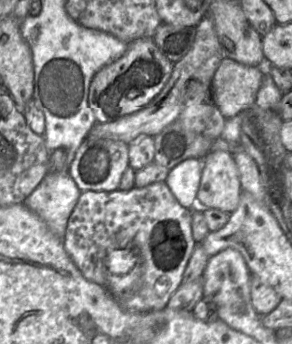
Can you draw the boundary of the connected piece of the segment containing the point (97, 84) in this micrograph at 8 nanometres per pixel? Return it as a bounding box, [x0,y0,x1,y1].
[88,37,174,123]

